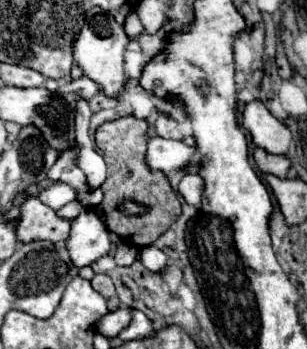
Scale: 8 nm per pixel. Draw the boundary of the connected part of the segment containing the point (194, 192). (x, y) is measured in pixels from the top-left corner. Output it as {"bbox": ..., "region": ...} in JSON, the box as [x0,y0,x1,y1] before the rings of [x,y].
{"bbox":[178,173,204,207],"region":[[[186,173],[178,185],[178,191],[190,205],[200,207],[202,193],[204,193],[204,179],[200,179],[200,175],[196,173]]]}

